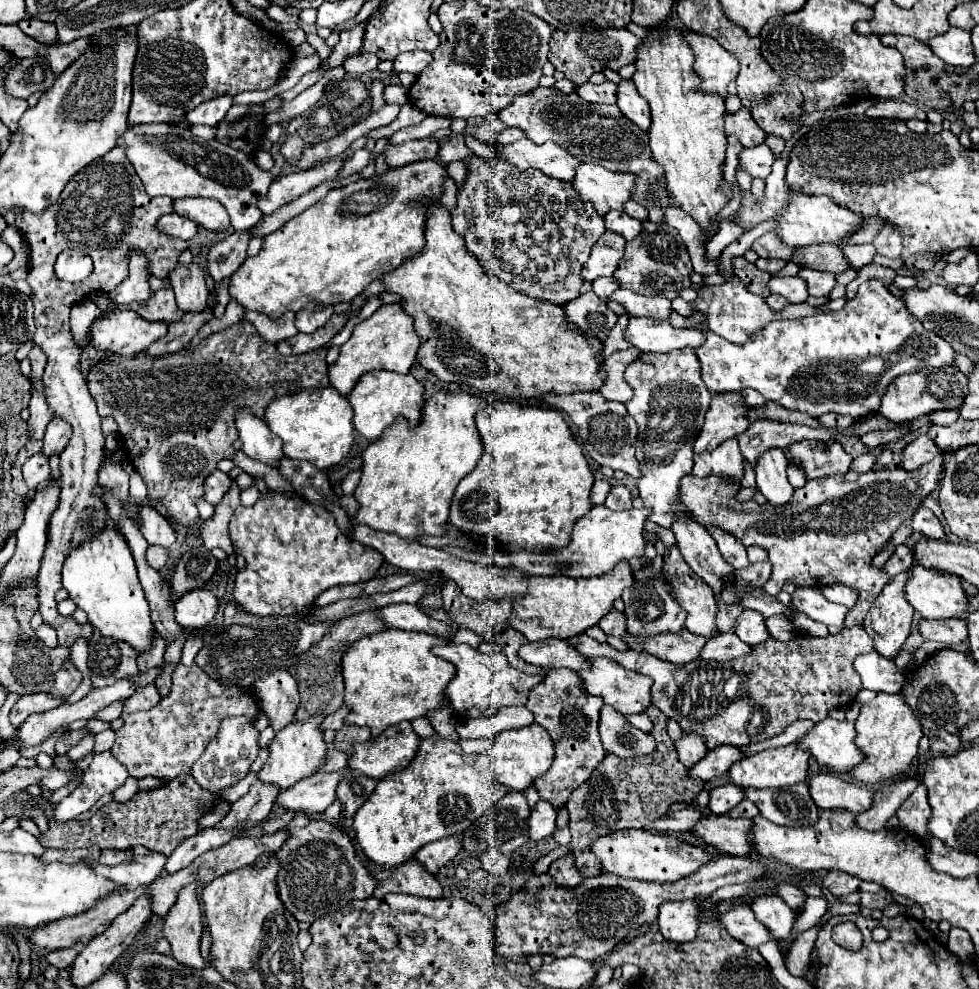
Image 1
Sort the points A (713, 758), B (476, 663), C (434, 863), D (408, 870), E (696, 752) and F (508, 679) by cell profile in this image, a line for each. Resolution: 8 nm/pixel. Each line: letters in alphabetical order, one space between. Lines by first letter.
A
B F
C
D
E

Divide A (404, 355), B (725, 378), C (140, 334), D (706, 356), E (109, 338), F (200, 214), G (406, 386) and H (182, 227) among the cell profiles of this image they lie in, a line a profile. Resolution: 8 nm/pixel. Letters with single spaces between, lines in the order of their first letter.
A
B D
C E
F
G
H

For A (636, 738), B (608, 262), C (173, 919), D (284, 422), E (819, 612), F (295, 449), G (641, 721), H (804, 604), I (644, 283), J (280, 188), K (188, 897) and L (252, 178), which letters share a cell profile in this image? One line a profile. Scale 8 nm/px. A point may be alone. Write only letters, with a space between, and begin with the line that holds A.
A
B
C K
D F
E H
G
I
J
L

